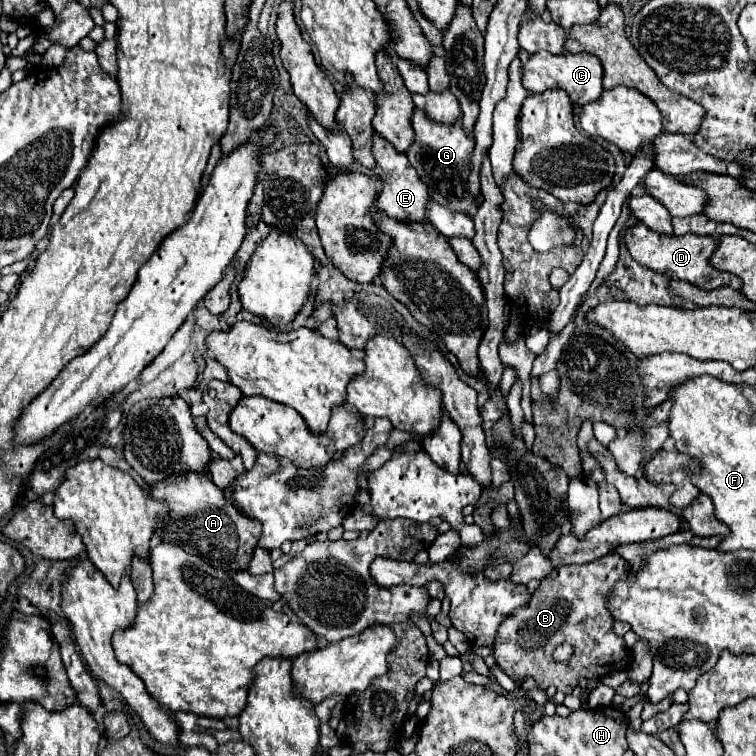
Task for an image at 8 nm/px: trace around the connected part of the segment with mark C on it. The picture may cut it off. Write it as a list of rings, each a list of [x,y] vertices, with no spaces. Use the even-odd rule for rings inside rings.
[[[534,53],[530,55],[530,61],[522,65],[522,85],[530,93],[542,93],[548,89],[564,89],[572,103],[576,105],[586,105],[590,101],[596,101],[596,97],[602,93],[602,63],[598,57],[588,55],[588,53],[562,53],[562,55],[552,55],[552,53]]]

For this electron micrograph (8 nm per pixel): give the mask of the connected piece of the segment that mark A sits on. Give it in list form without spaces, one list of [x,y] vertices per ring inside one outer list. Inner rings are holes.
[[[212,457],[212,461],[208,463],[208,473],[190,471],[178,477],[178,481],[160,481],[152,487],[150,495],[154,499],[162,499],[168,505],[168,515],[164,517],[164,521],[154,533],[164,543],[182,545],[186,553],[200,555],[204,561],[208,561],[218,569],[242,571],[248,567],[252,553],[258,545],[258,535],[262,531],[262,525],[258,525],[258,521],[246,517],[224,495],[224,491],[228,489],[228,483],[232,483],[240,473],[244,473],[242,459]],[[208,473],[212,475],[212,479]]]

